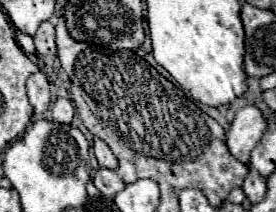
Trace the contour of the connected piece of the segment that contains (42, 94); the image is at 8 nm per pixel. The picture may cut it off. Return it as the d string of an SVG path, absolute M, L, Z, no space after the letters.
M34 72L28 78L26 88L28 88L30 104L34 106L34 112L42 114L44 110L48 110L48 106L50 106L50 86L48 86L46 76L42 72Z

